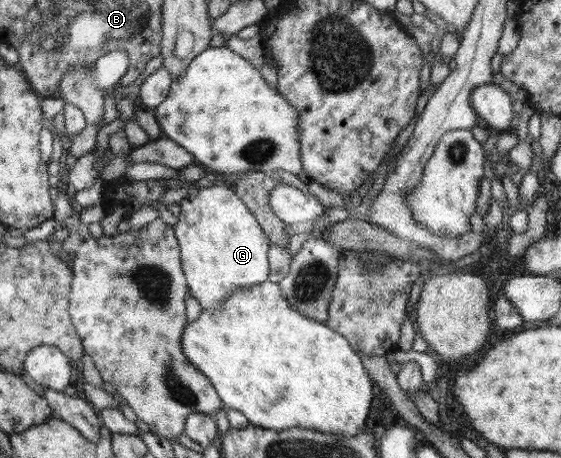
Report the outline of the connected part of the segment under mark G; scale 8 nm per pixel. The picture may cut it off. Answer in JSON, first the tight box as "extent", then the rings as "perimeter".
{"extent":[173,181,271,313],"perimeter":[[[219,181],[208,187],[202,184],[197,189],[191,188],[179,205],[182,211],[177,217],[178,223],[173,228],[180,246],[181,266],[190,295],[199,301],[203,309],[208,313],[220,311],[220,307],[230,297],[230,293],[268,280],[268,273],[270,273],[268,247],[271,241],[254,214],[248,210],[229,183]]]}

